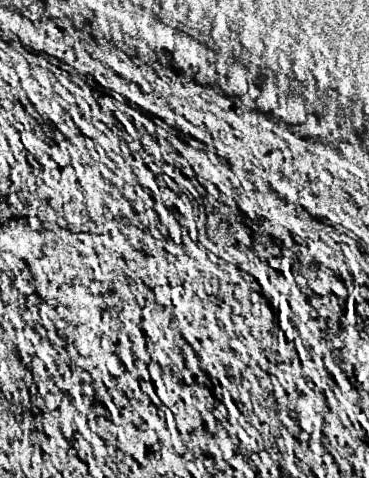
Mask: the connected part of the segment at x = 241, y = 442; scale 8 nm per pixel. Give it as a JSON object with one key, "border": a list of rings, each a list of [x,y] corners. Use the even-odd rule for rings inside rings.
{"border":[[[174,368],[174,376],[182,378],[182,386],[178,392],[178,402],[170,408],[176,420],[176,428],[180,432],[180,442],[184,448],[184,458],[194,460],[198,456],[210,460],[226,460],[234,454],[250,454],[258,448],[258,430],[252,427],[245,415],[236,407],[234,402],[222,404],[214,398],[214,394],[192,380],[192,376],[184,368]]]}

